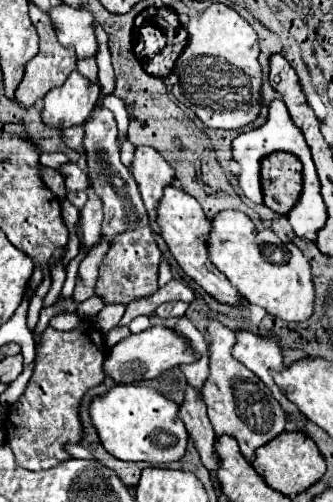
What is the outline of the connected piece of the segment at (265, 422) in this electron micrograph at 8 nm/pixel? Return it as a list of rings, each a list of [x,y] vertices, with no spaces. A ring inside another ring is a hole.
[[[212,319],[206,327],[206,337],[210,341],[210,373],[202,385],[202,399],[208,407],[208,419],[218,435],[232,435],[238,441],[242,455],[252,461],[254,449],[266,445],[266,441],[274,439],[286,429],[284,409],[272,397],[266,385],[248,367],[244,367],[230,355],[230,349],[234,345],[234,333],[226,325]]]

